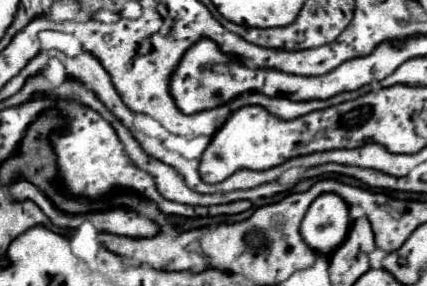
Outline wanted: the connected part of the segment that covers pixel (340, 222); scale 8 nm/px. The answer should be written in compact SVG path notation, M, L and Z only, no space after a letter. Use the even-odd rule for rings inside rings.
M324 193L307 209L301 237L315 253L331 255L345 241L349 227L349 205L335 193Z

